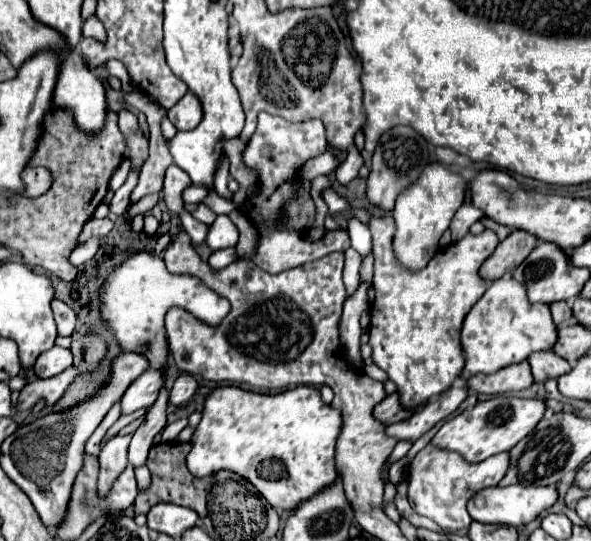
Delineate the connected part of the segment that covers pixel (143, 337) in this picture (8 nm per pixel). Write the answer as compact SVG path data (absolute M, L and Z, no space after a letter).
M140 251L118 265L100 287L100 313L104 325L114 333L116 343L124 351L142 353L154 371L160 371L166 381L168 371L168 337L164 317L170 307L190 311L198 321L218 327L230 313L230 301L206 287L194 275L174 275L164 267L162 257Z

